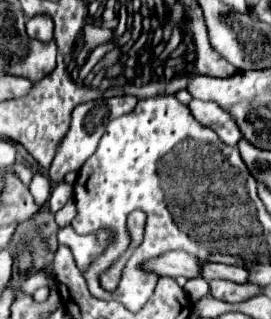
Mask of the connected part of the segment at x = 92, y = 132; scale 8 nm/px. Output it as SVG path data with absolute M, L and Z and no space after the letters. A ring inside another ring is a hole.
M110 97L110 99L94 99L94 101L88 101L88 103L82 103L74 109L72 113L72 123L70 123L70 129L68 129L68 135L64 135L64 139L60 141L60 147L56 149L56 155L54 155L54 161L50 165L50 179L52 181L62 181L64 175L68 171L78 171L80 165L96 151L98 147L98 141L102 139L104 135L104 129L106 129L106 123L112 117L120 117L128 111L132 111L132 107L136 107L138 99L136 97Z

